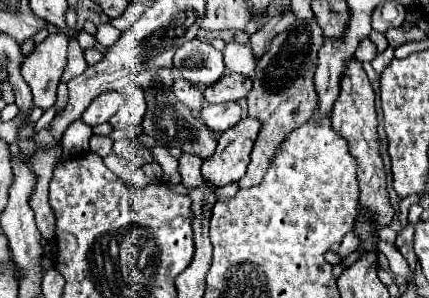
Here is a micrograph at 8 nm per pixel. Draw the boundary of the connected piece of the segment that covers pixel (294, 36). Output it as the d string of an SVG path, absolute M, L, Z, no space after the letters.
M299 19L283 33L279 33L269 51L257 59L257 67L253 71L253 89L247 95L247 115L261 123L259 137L251 151L251 163L247 173L239 181L239 187L255 187L261 183L281 139L291 135L301 123L307 123L317 107L317 93L313 91L313 73L317 67L317 51L323 45L323 31L315 19Z

